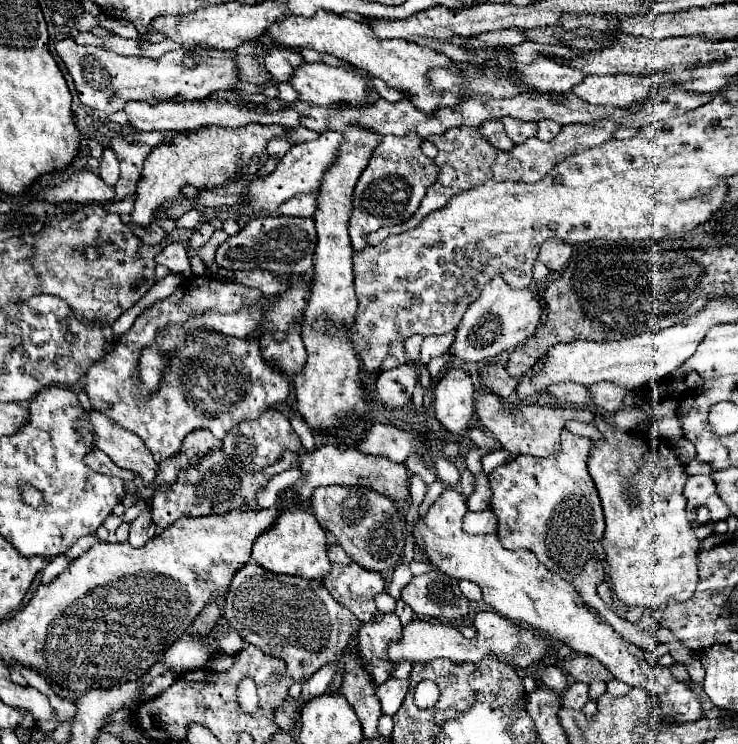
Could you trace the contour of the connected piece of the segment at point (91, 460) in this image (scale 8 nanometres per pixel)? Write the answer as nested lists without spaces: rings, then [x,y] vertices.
[[[99,449],[91,451],[84,461],[91,467],[91,469],[93,469],[93,471],[97,471],[97,473],[103,473],[103,475],[115,475],[115,477],[121,477],[123,481],[133,481],[133,479],[135,479],[133,473],[129,473],[129,471],[117,467],[117,465],[115,465],[103,451],[99,451]]]

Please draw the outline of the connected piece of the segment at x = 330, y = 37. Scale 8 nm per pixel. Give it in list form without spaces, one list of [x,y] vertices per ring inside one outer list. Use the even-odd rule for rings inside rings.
[[[317,13],[311,19],[287,17],[285,21],[277,21],[277,25],[273,25],[273,29],[267,29],[267,35],[279,45],[297,47],[297,49],[309,47],[309,49],[315,49],[319,53],[335,55],[335,57],[351,63],[353,67],[357,67],[361,71],[377,73],[377,77],[381,77],[387,85],[409,91],[411,93],[409,99],[423,113],[433,113],[437,107],[457,105],[457,101],[461,101],[461,97],[449,97],[449,93],[445,93],[445,95],[433,93],[433,89],[429,89],[425,85],[425,71],[433,65],[449,65],[447,55],[437,53],[431,47],[421,47],[415,41],[379,39],[379,37],[375,37],[375,33],[365,23],[357,23],[357,21],[351,21],[351,19],[335,15],[335,13]]]

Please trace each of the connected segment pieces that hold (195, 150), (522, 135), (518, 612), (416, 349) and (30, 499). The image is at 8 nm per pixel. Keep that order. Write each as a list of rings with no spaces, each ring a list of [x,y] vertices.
[[[249,123],[243,127],[199,127],[163,141],[145,159],[143,175],[137,183],[137,199],[131,221],[139,223],[141,227],[153,223],[157,209],[181,199],[181,187],[185,183],[195,185],[197,189],[229,183],[229,179],[235,179],[243,165],[249,165],[253,163],[253,159],[263,155],[273,135],[283,133],[285,131],[277,129],[277,125]]]
[[[505,117],[503,125],[505,125],[505,131],[513,139],[515,145],[521,145],[529,137],[535,137],[537,135],[537,125],[533,121],[517,121],[513,117]]]
[[[443,491],[439,501],[429,507],[427,515],[417,519],[413,535],[421,553],[435,565],[437,571],[449,577],[453,575],[457,581],[467,579],[477,583],[483,591],[483,601],[499,615],[531,625],[543,635],[569,645],[577,653],[599,659],[615,679],[627,683],[629,687],[641,687],[649,691],[651,699],[657,703],[649,715],[651,727],[663,723],[691,723],[703,717],[705,709],[688,685],[676,680],[669,667],[649,665],[639,647],[617,635],[609,623],[605,623],[583,603],[569,583],[539,563],[533,553],[509,551],[499,543],[497,535],[467,535],[461,529],[463,515],[467,513],[465,503],[467,501],[459,491]]]
[[[413,335],[405,341],[405,357],[409,361],[417,361],[419,359],[419,353],[421,353],[421,343],[423,343],[423,337],[421,335]]]
[[[27,483],[21,485],[21,499],[23,499],[27,505],[31,505],[31,507],[41,505],[41,493],[37,493],[37,491],[33,489],[33,485],[27,485]]]

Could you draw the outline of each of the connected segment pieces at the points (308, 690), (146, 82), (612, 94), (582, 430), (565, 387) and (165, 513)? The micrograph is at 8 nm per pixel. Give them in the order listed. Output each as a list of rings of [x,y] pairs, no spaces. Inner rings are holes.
[[[329,665],[329,669],[317,671],[307,683],[303,683],[303,689],[301,689],[301,695],[299,695],[297,703],[301,703],[301,707],[303,707],[303,705],[305,705],[307,701],[311,701],[313,697],[323,695],[323,693],[329,689],[329,685],[331,685],[335,673],[337,673],[337,665]]]
[[[71,37],[55,43],[57,55],[63,59],[69,75],[73,77],[79,101],[91,109],[107,115],[117,113],[127,101],[185,101],[207,97],[221,89],[231,89],[239,83],[237,67],[233,61],[235,51],[221,53],[217,49],[177,49],[161,55],[159,59],[147,57],[123,57],[101,47],[77,45]],[[191,57],[193,67],[185,67],[183,59]]]
[[[587,75],[571,89],[573,95],[591,105],[627,107],[645,99],[653,85],[653,77],[617,77],[617,75]]]
[[[567,421],[565,429],[569,429],[571,433],[575,433],[579,437],[589,437],[589,439],[601,439],[603,437],[595,425],[585,425],[585,423],[577,423],[577,421]]]
[[[555,383],[549,385],[547,393],[555,399],[567,401],[571,407],[587,407],[591,405],[589,401],[589,389],[585,385],[577,385],[577,383]]]
[[[213,449],[213,453],[201,457],[201,461],[193,469],[187,469],[185,473],[179,473],[177,483],[161,485],[155,491],[151,517],[153,517],[155,525],[157,525],[157,533],[167,529],[179,517],[201,517],[201,515],[211,515],[211,513],[221,515],[221,513],[227,513],[231,509],[239,509],[239,511],[257,509],[255,493],[259,489],[263,489],[267,485],[267,481],[275,473],[281,473],[285,469],[297,467],[299,465],[297,457],[301,453],[305,453],[305,449],[301,449],[299,453],[285,453],[281,457],[281,461],[277,461],[275,465],[271,465],[267,469],[261,469],[261,471],[257,471],[253,475],[247,475],[233,461],[229,461],[221,449]]]

